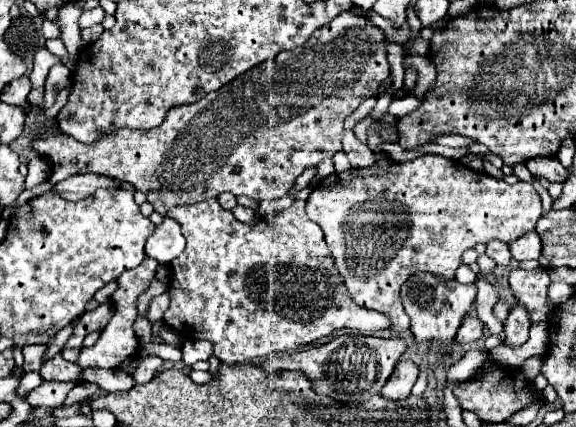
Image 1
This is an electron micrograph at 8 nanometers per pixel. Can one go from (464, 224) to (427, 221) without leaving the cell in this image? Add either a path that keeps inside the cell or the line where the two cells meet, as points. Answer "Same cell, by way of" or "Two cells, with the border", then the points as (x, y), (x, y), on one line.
Same cell, by way of (446, 220)

